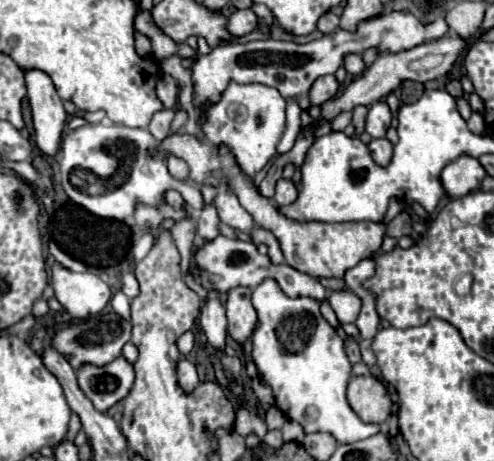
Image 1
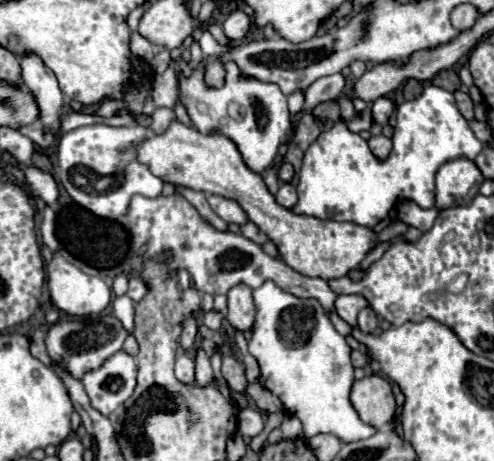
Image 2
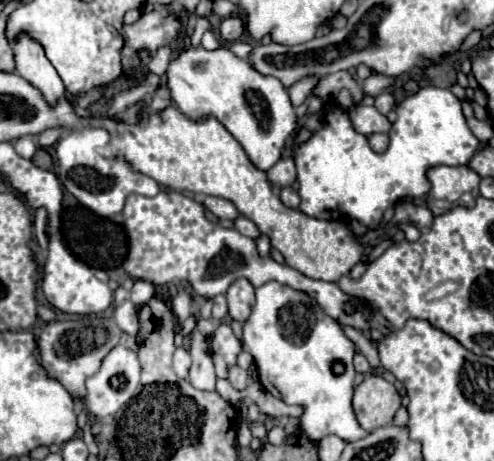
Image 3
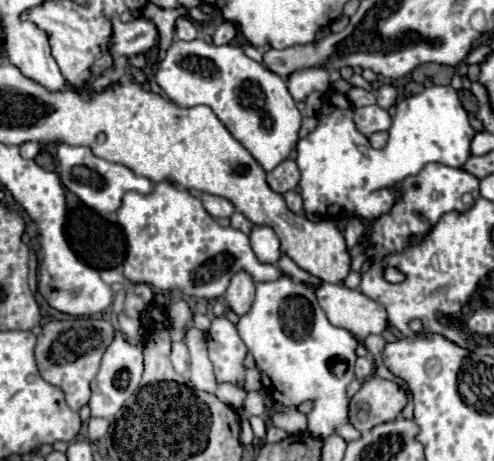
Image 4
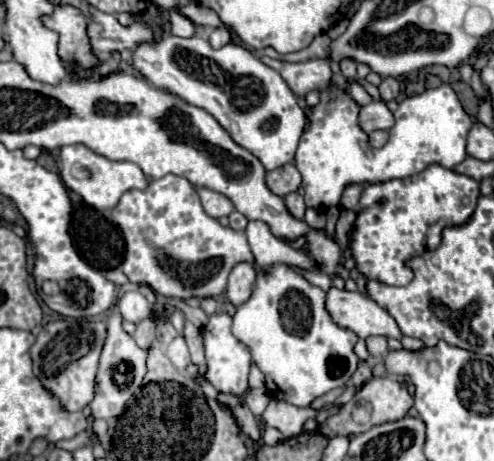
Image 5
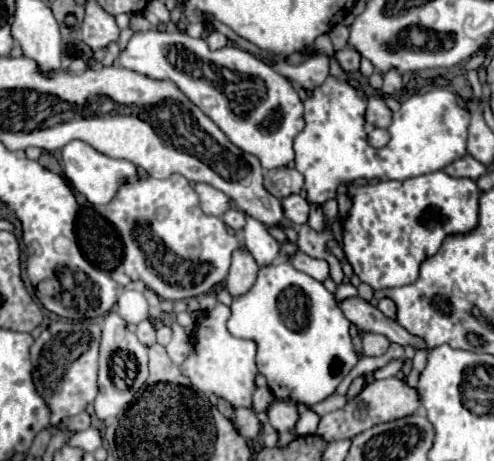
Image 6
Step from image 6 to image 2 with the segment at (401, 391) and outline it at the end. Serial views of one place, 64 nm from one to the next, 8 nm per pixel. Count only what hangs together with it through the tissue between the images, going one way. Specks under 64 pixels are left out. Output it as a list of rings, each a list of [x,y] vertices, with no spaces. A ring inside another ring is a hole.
[[[370,374],[362,380],[356,380],[350,400],[360,420],[372,428],[386,426],[396,412],[396,398],[392,386],[380,374]]]

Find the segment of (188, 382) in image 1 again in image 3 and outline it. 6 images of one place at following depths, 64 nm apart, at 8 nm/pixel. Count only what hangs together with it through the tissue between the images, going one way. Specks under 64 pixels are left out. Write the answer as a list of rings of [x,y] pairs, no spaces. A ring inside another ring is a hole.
[[[178,346],[176,352],[174,352],[174,372],[176,372],[180,378],[186,378],[190,364],[192,364],[192,360],[190,360],[188,350],[186,350],[184,346]]]

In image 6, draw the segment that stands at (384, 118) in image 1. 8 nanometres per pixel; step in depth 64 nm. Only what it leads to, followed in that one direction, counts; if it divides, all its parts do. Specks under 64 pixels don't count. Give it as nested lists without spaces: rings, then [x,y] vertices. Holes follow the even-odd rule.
[[[392,68],[384,74],[384,86],[382,86],[382,92],[384,94],[394,94],[398,90],[402,90],[402,74],[398,68]]]

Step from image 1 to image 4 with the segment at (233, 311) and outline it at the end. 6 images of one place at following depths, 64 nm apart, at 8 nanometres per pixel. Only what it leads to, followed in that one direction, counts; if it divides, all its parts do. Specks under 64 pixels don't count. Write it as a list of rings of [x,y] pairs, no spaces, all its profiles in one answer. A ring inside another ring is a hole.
[[[236,272],[230,280],[230,286],[226,290],[226,302],[228,306],[238,314],[242,316],[246,310],[248,310],[248,304],[252,304],[252,296],[254,296],[254,280],[248,272]]]

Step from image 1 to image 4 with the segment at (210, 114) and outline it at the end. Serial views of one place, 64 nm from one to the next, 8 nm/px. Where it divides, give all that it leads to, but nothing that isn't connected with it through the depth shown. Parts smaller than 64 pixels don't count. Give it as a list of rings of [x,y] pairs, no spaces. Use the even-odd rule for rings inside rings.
[[[202,38],[184,42],[174,40],[162,60],[150,64],[156,84],[170,100],[184,108],[204,104],[212,108],[228,132],[270,172],[290,158],[298,142],[302,114],[296,108],[282,76],[268,70],[264,64],[248,58],[240,46],[214,46]]]

